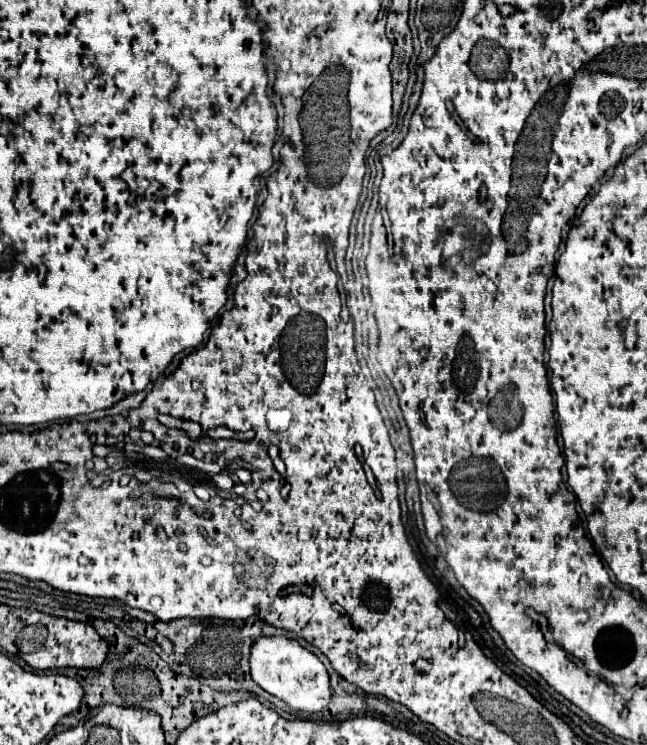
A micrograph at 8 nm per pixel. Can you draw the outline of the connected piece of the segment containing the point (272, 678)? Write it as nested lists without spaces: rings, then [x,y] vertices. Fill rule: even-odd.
[[[286,635],[256,637],[250,649],[250,675],[270,695],[282,699],[294,709],[320,711],[330,703],[330,679],[322,661],[296,639]]]

